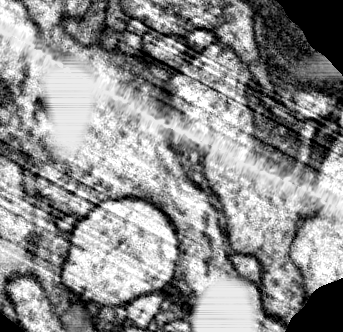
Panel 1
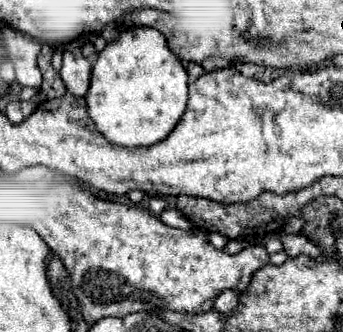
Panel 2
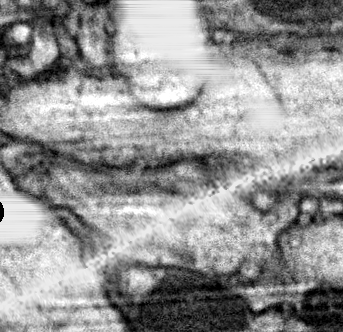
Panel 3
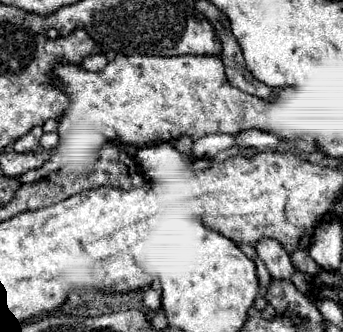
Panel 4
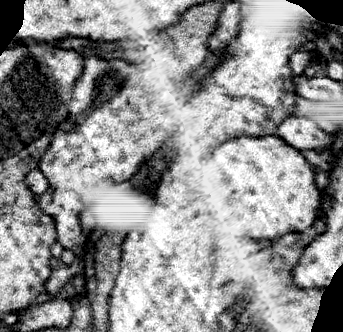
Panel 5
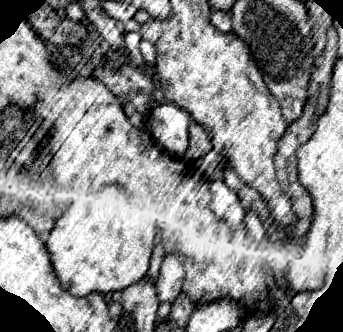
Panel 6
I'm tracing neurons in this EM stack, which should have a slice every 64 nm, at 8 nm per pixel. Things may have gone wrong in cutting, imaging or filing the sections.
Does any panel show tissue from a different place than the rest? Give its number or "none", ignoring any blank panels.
none

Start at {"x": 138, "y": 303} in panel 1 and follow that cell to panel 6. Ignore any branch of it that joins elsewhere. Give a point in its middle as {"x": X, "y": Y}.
{"x": 170, "y": 277}

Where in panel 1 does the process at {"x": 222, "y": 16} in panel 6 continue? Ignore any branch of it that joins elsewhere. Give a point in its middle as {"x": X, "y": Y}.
{"x": 197, "y": 40}

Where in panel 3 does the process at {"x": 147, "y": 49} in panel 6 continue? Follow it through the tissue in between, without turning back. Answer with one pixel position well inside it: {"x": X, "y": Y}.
{"x": 266, "y": 200}

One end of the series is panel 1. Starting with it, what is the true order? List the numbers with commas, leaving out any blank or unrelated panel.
1, 2, 5, 3, 4, 6

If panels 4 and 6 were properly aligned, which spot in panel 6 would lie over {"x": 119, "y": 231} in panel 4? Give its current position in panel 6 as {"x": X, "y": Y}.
{"x": 90, "y": 136}

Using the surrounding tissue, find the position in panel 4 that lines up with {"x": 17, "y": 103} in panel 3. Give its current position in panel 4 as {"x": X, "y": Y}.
{"x": 342, "y": 198}

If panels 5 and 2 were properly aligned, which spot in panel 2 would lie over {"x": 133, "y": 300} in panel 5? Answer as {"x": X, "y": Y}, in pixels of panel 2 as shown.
{"x": 289, "y": 171}

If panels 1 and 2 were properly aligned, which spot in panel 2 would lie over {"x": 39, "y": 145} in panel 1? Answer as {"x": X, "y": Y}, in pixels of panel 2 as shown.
{"x": 267, "y": 95}

